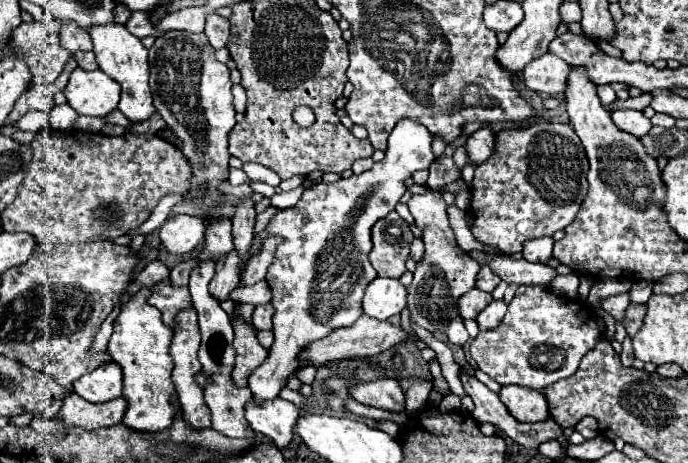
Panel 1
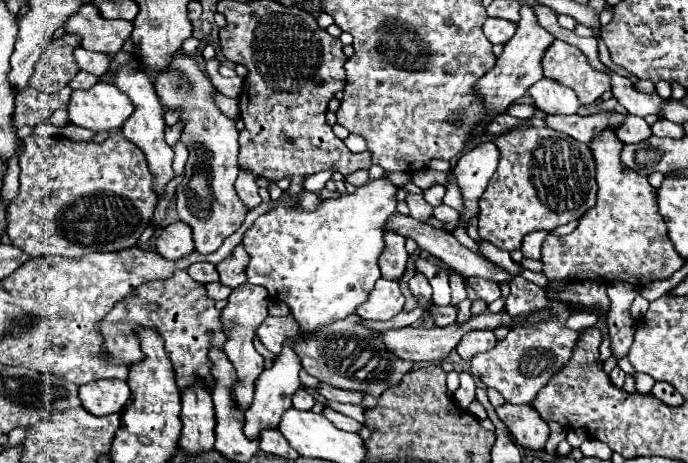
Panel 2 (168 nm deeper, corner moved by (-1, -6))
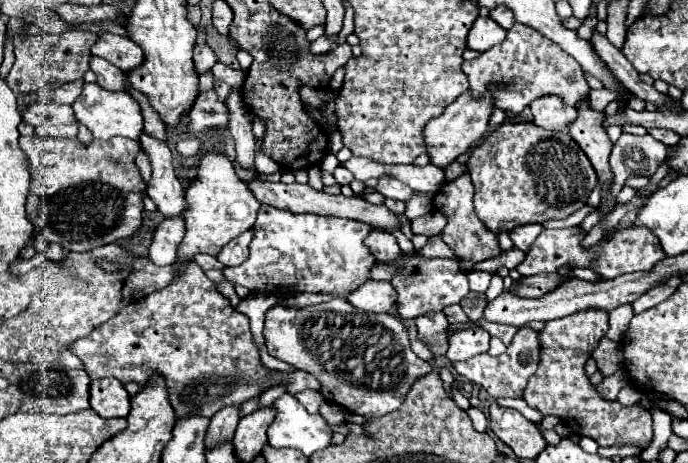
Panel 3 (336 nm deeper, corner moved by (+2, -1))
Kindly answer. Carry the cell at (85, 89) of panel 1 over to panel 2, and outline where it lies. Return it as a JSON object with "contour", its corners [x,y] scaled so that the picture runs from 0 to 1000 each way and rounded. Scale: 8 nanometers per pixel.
{"contour":[[[141,175],[132,192],[106,197],[100,261],[132,283],[161,283],[193,244],[193,222],[167,184]]]}

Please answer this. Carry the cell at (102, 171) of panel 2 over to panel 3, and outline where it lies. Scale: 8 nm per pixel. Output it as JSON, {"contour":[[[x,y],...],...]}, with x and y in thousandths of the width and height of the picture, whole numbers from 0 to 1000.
{"contour":[[[52,289],[32,294],[29,320],[44,346],[44,419],[41,419],[41,475],[49,484],[49,505],[67,505],[73,523],[87,527],[96,544],[128,544],[140,531],[163,527],[174,514],[192,510],[206,479],[206,415],[209,389],[195,354],[203,315],[186,298],[137,302],[131,315],[119,315],[113,302],[73,298],[61,302]]]}

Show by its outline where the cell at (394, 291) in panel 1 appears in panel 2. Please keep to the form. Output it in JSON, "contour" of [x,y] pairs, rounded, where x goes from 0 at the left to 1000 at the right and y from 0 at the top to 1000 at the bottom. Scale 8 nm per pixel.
{"contour":[[[551,603],[533,650],[519,667],[519,680],[542,693],[565,693],[586,672],[586,654],[589,641],[580,624],[580,611]]]}

